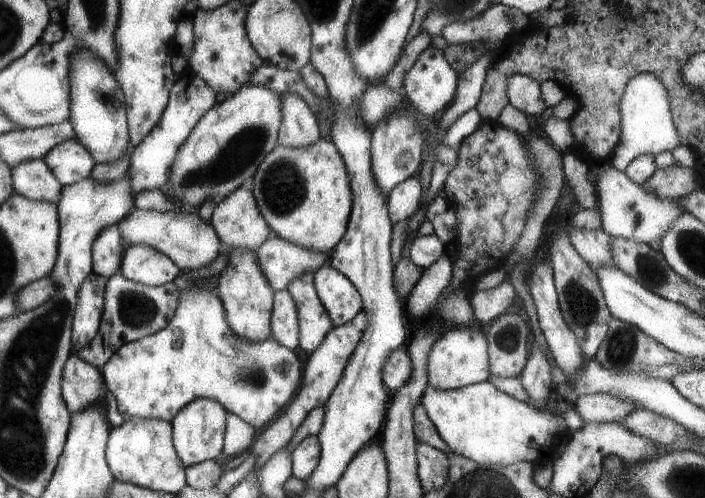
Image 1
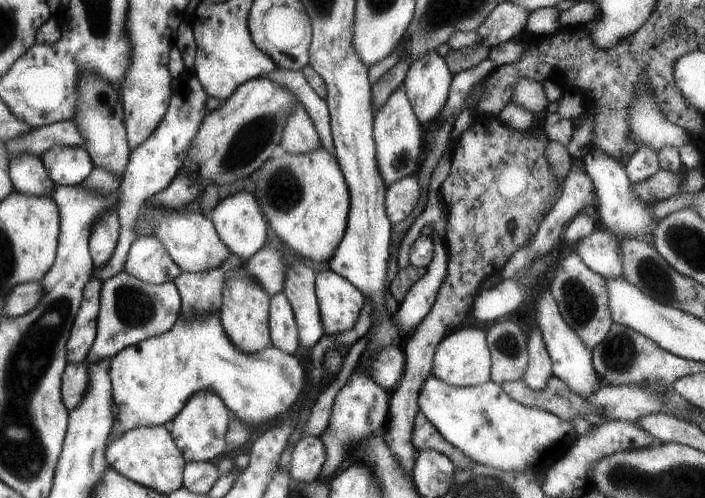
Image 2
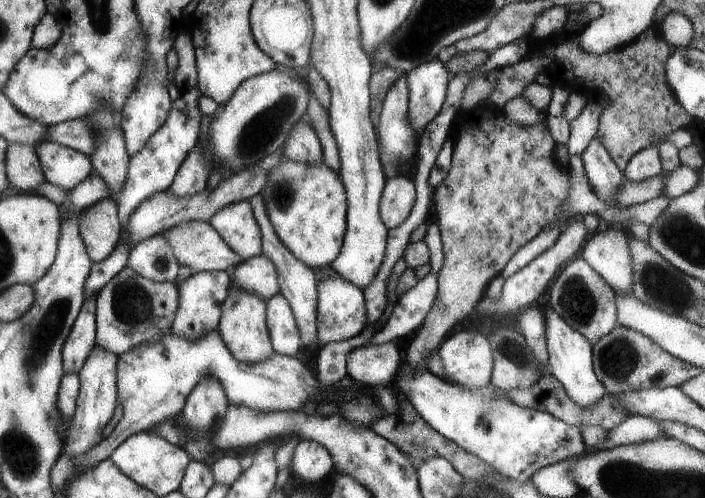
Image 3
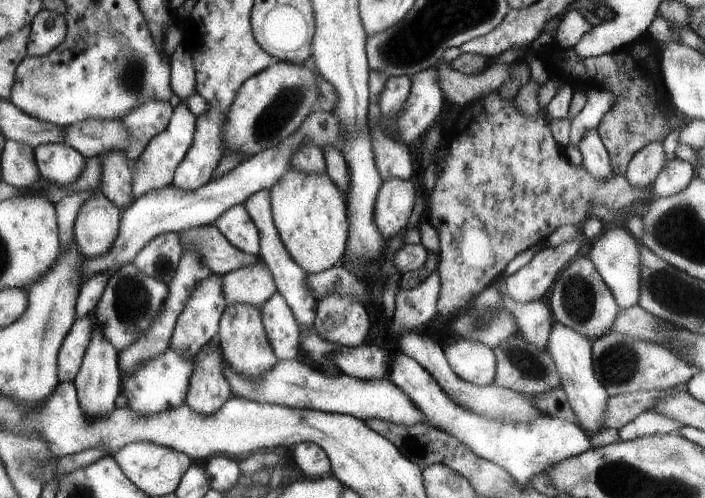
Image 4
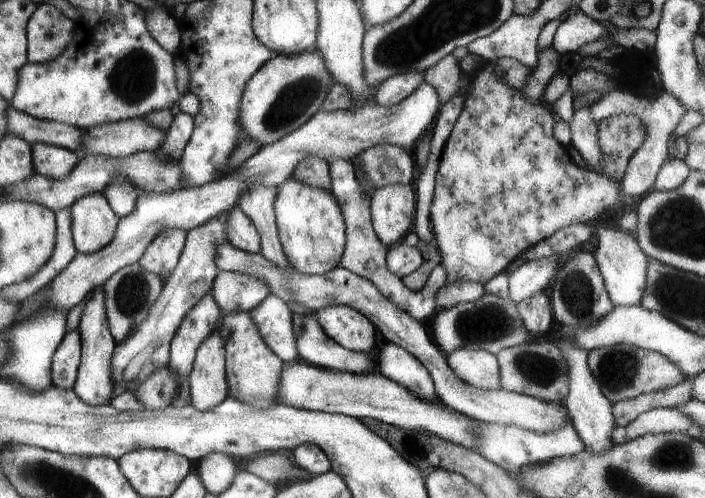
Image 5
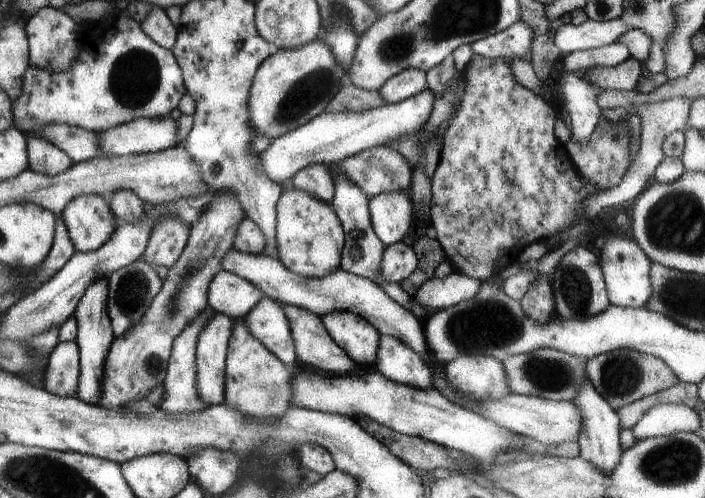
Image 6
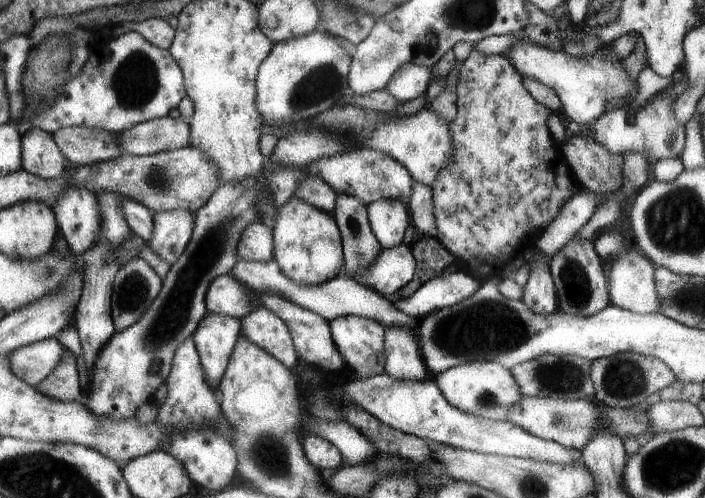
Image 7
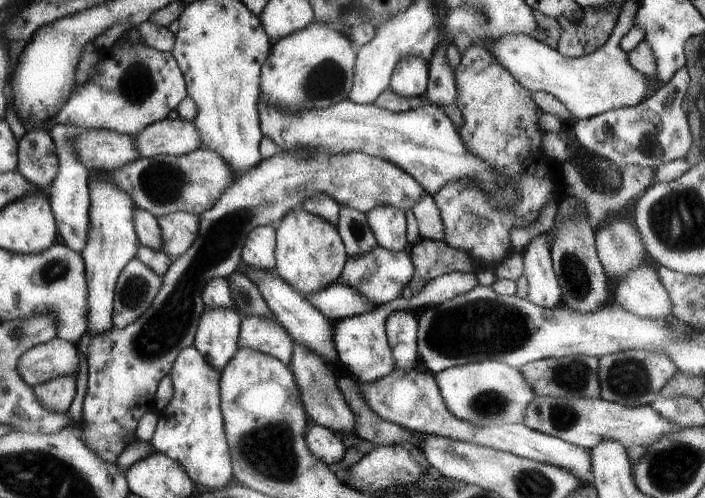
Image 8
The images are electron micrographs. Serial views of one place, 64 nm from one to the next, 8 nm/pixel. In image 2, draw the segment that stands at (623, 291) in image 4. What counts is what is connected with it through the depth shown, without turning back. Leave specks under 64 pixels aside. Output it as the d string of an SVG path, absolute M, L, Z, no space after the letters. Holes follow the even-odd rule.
M593 230L577 240L573 246L579 258L593 272L609 278L623 278L623 266L621 266L621 254L619 254L619 239L609 230Z

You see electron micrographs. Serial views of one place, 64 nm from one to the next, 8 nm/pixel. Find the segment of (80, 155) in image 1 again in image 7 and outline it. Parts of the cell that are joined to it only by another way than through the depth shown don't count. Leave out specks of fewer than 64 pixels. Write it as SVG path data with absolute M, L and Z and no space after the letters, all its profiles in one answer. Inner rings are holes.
M29 128L21 135L21 169L41 180L57 178L65 168L62 155L52 136L42 130Z

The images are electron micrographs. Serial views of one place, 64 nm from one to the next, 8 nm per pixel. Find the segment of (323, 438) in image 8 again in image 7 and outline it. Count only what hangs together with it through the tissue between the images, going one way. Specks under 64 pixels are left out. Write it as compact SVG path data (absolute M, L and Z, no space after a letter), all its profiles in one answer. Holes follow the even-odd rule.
M313 434L304 435L301 450L303 450L305 460L319 471L326 468L337 468L342 460L335 446L331 446L327 440L317 438Z

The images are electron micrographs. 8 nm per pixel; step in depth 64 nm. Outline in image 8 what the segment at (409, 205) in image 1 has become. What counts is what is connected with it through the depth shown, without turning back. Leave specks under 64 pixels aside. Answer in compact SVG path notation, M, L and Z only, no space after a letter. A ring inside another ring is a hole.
M377 205L365 213L376 243L390 251L408 248L405 240L405 212L392 206Z

